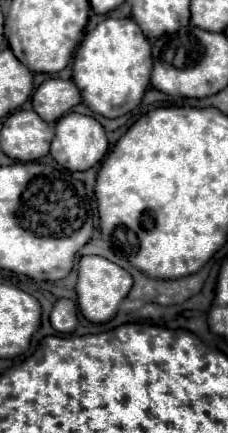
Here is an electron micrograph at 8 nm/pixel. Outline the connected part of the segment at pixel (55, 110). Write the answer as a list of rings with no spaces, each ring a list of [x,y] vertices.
[[[49,78],[33,94],[33,110],[45,122],[57,122],[79,102],[81,102],[81,94],[75,82],[63,78]]]

